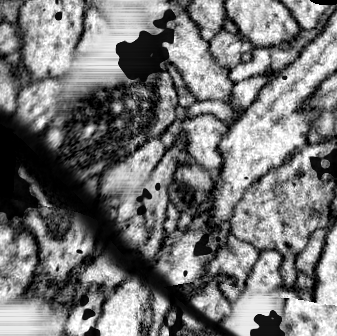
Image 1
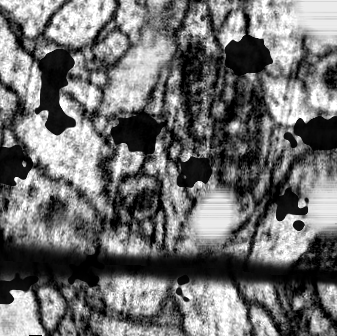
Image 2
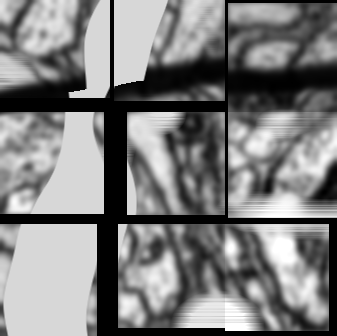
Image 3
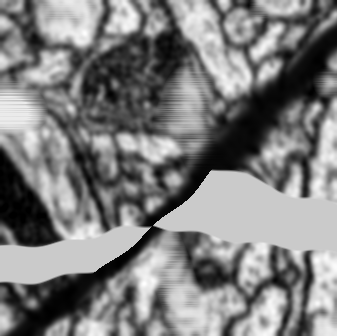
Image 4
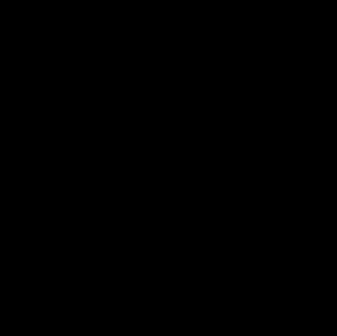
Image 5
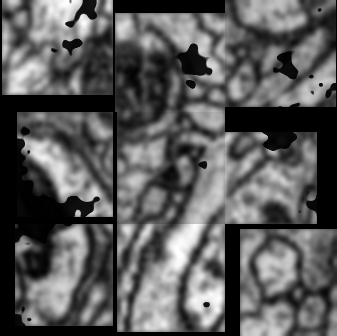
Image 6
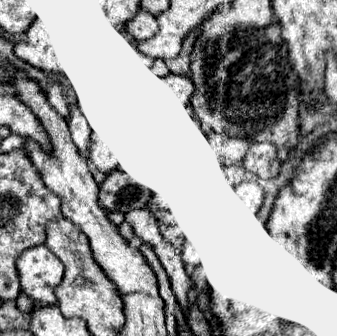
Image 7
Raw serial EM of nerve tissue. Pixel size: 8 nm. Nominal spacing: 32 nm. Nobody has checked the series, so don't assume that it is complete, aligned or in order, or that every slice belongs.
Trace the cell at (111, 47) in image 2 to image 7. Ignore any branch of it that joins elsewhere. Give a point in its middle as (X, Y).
(145, 26)

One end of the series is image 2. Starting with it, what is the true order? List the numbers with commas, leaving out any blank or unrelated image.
2, 1, 4, 3, 6, 7

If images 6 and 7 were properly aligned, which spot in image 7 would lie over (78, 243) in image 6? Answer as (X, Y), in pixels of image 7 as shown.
(277, 231)

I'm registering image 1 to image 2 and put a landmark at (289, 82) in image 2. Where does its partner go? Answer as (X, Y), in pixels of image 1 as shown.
(38, 84)

